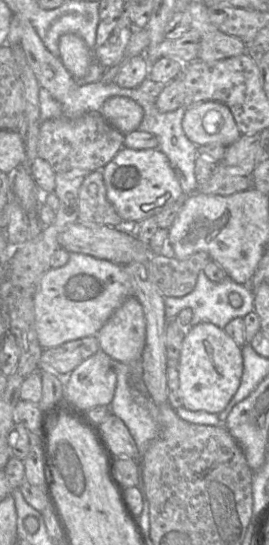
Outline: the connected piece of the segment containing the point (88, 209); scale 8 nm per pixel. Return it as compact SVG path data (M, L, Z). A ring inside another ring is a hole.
M102 170L92 171L79 189L78 222L114 227L122 221L107 198Z

